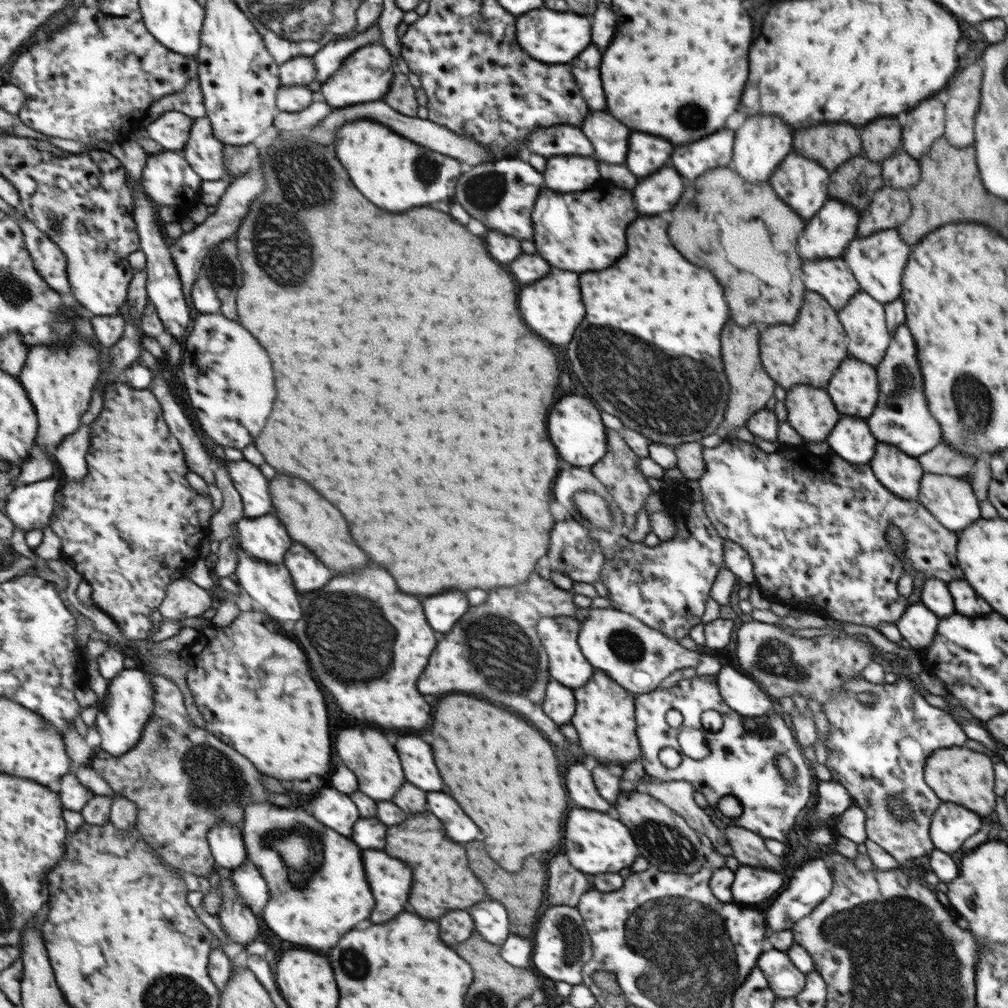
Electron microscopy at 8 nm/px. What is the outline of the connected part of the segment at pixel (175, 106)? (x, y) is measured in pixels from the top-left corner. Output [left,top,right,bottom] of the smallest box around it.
[149,79,209,121]

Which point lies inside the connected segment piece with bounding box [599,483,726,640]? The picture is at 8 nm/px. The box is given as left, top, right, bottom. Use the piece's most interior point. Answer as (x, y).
(666, 586)

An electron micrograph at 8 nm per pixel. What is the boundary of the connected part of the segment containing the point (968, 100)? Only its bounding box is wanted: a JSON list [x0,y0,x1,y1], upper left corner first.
[945,62,982,148]

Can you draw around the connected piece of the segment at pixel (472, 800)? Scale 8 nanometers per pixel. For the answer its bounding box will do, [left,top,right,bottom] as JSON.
[432,696,572,872]

